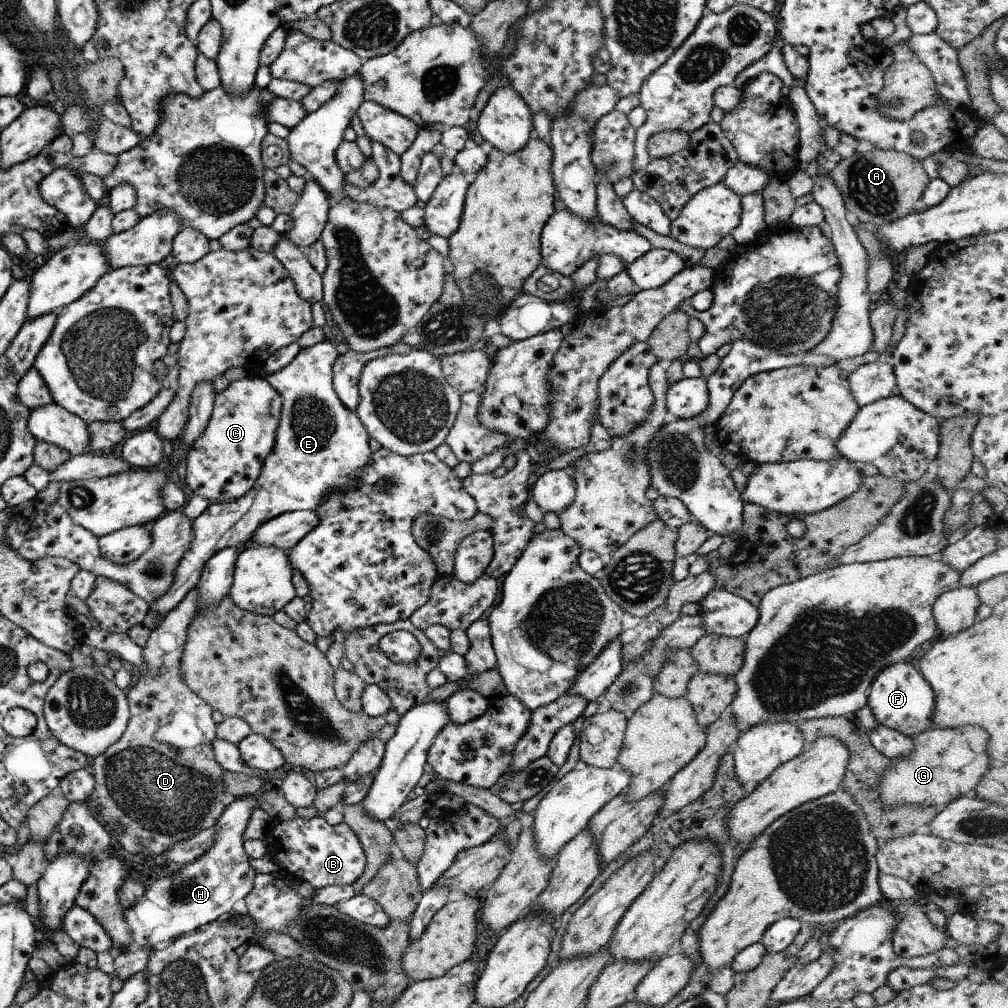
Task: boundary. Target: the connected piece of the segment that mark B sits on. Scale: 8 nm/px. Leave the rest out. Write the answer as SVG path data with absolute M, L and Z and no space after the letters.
M320 815L310 819L295 816L290 821L280 822L268 830L264 844L269 852L267 858L278 862L289 877L309 882L314 889L352 885L365 869L365 852L356 833L344 821L339 825L330 825Z

